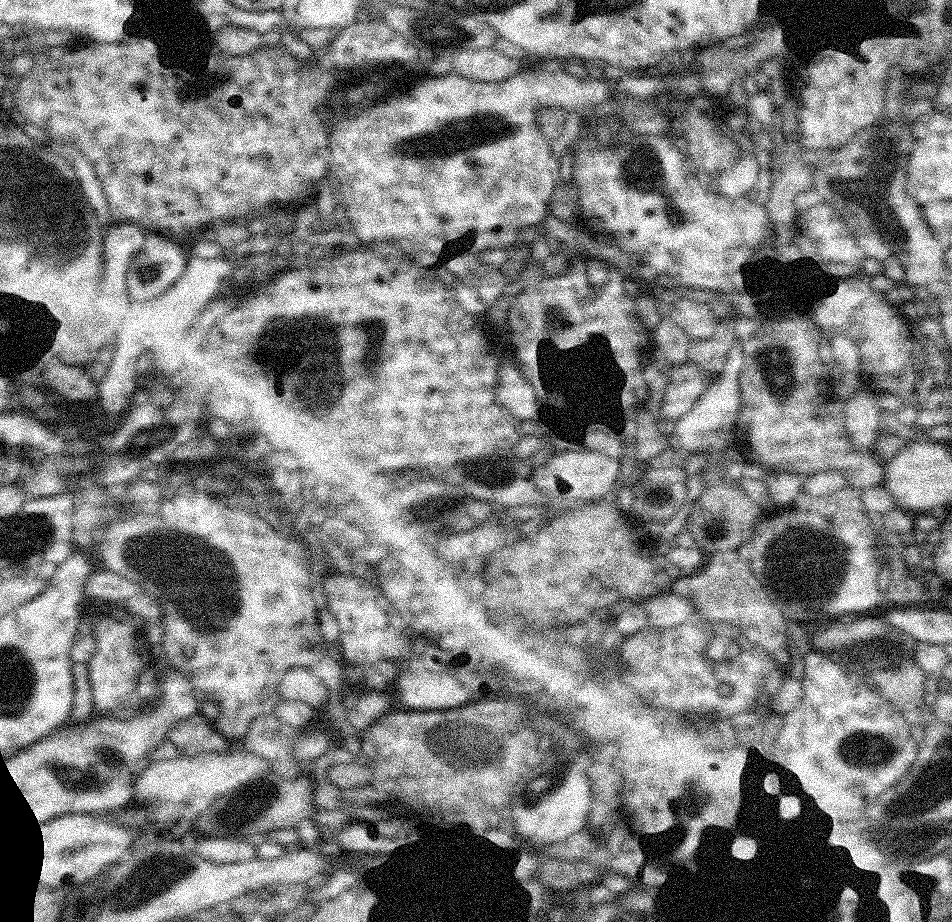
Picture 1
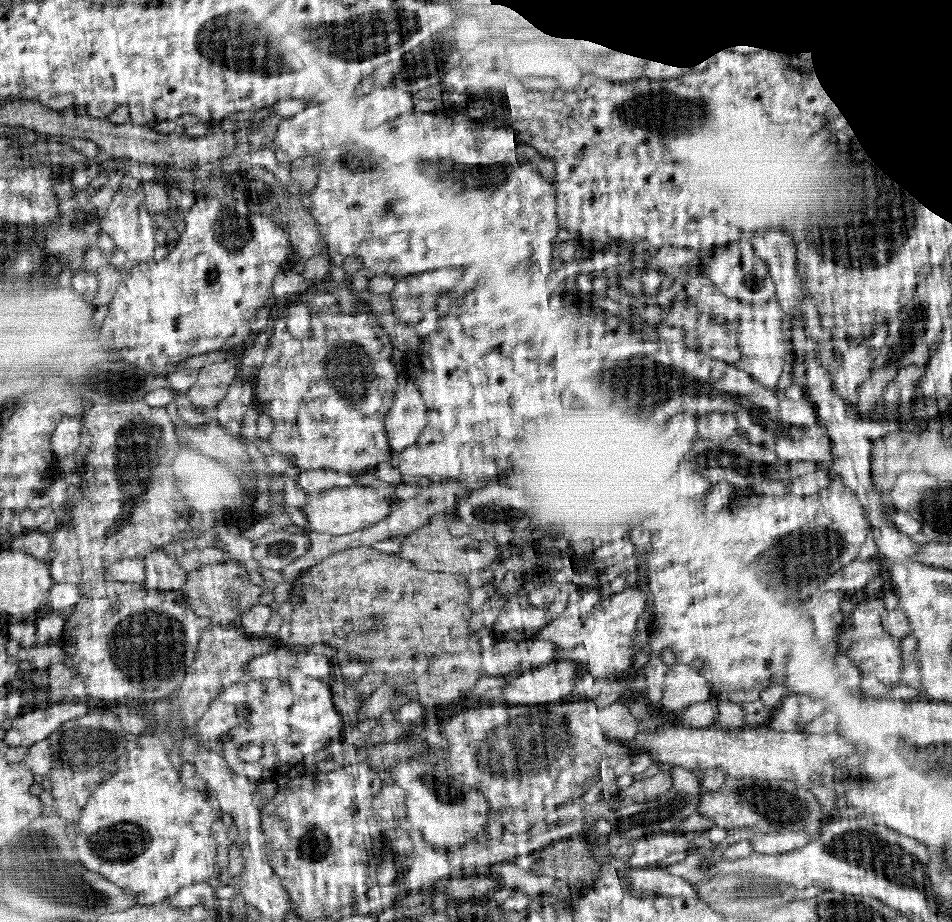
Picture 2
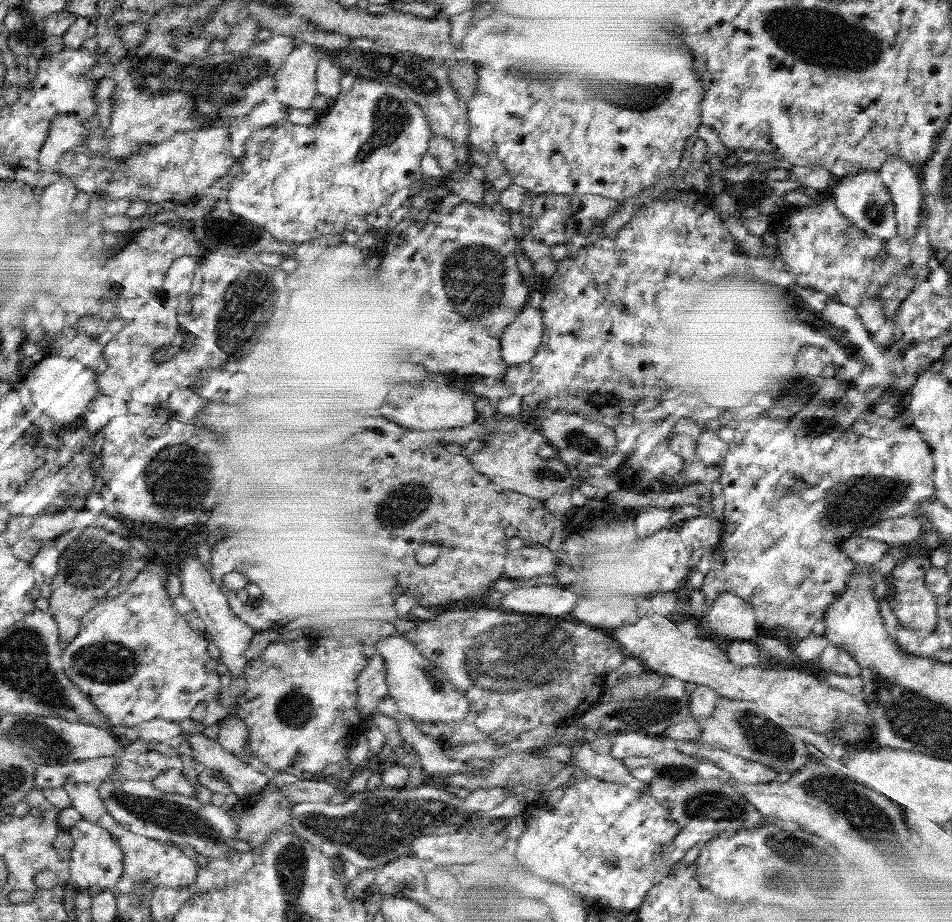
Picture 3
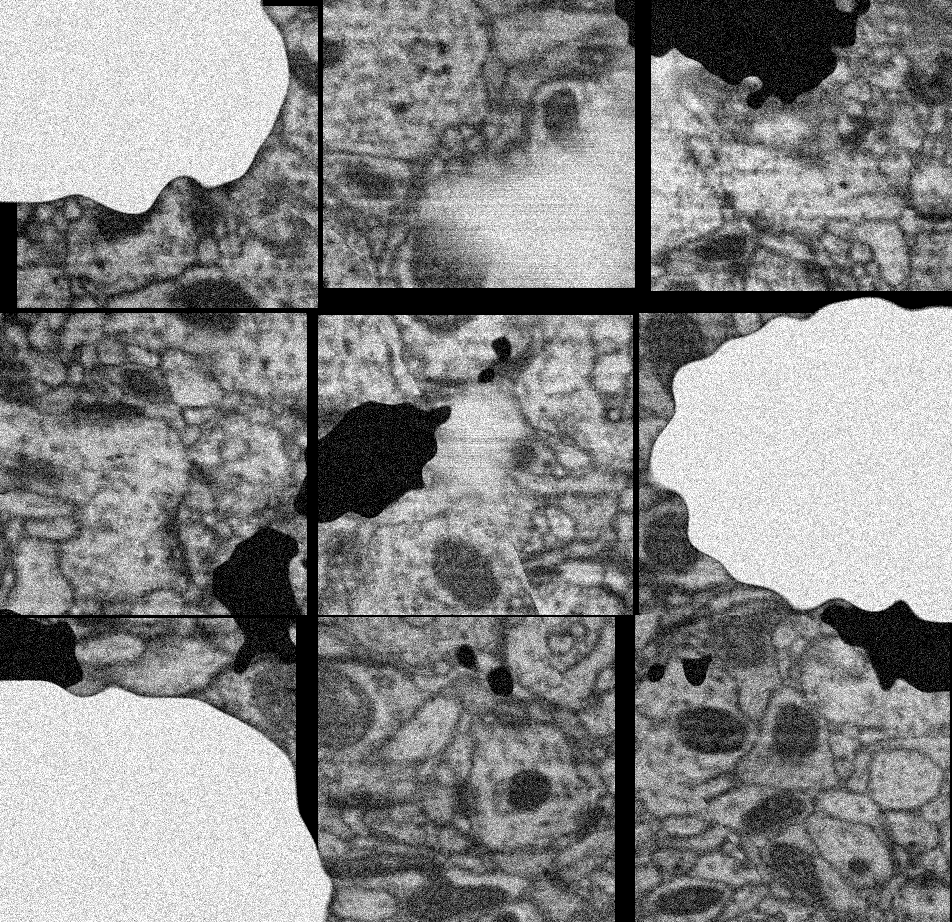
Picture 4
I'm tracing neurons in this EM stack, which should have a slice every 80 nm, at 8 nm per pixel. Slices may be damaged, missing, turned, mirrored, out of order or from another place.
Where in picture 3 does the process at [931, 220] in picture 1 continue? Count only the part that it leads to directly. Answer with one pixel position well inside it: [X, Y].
[64, 134]

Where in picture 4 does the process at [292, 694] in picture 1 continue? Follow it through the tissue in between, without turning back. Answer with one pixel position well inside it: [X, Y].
[161, 608]

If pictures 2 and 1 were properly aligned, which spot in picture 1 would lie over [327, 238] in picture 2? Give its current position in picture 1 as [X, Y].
[550, 198]

